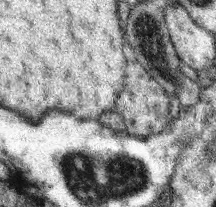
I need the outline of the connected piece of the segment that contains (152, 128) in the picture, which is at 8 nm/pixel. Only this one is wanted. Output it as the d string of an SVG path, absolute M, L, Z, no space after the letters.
M132 59L127 63L127 75L125 75L124 89L117 95L115 112L125 121L125 131L139 137L149 137L165 131L167 127L167 115L169 115L169 101L171 96L167 95L165 89L152 79L149 72L143 69L139 62Z

